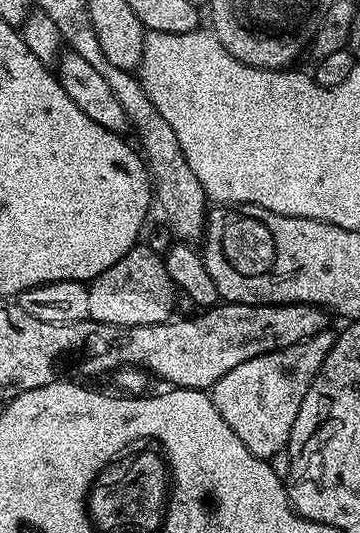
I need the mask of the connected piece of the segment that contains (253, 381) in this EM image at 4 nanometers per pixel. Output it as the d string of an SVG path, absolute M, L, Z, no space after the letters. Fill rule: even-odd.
M328 330L305 342L297 342L297 346L249 358L249 362L241 362L237 370L229 370L229 374L209 390L211 401L217 406L217 414L229 422L229 430L245 442L252 454L268 458L286 449L297 410L301 410L303 395L321 370L335 338L336 333Z

